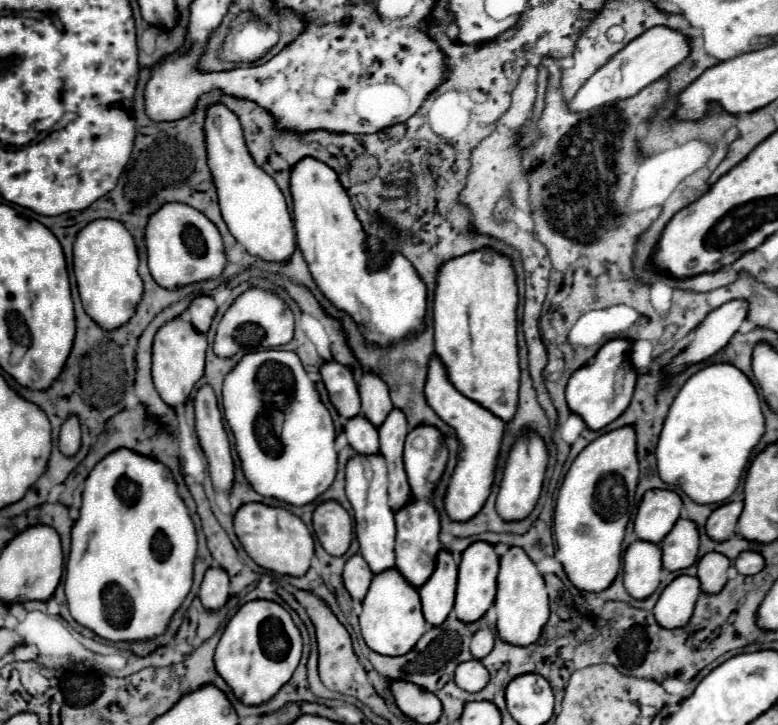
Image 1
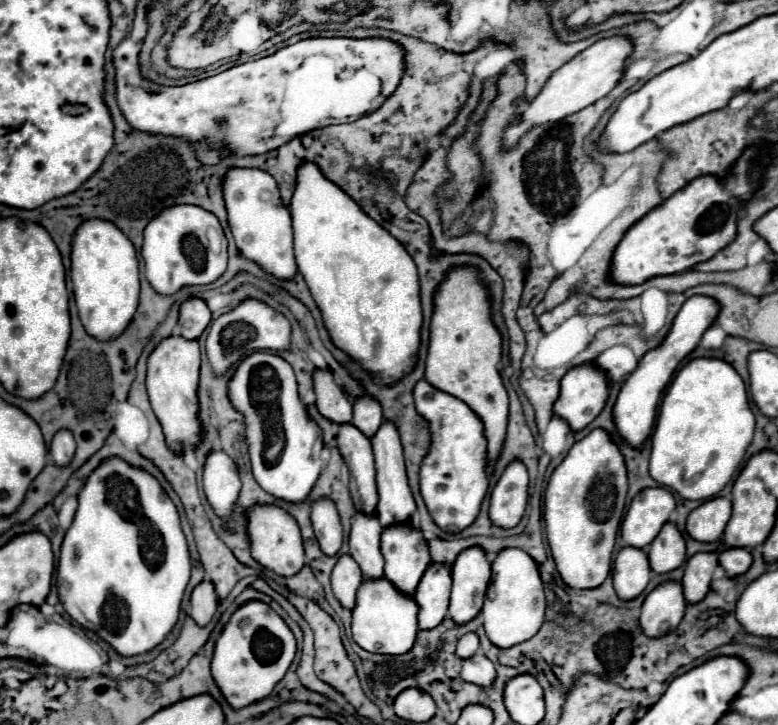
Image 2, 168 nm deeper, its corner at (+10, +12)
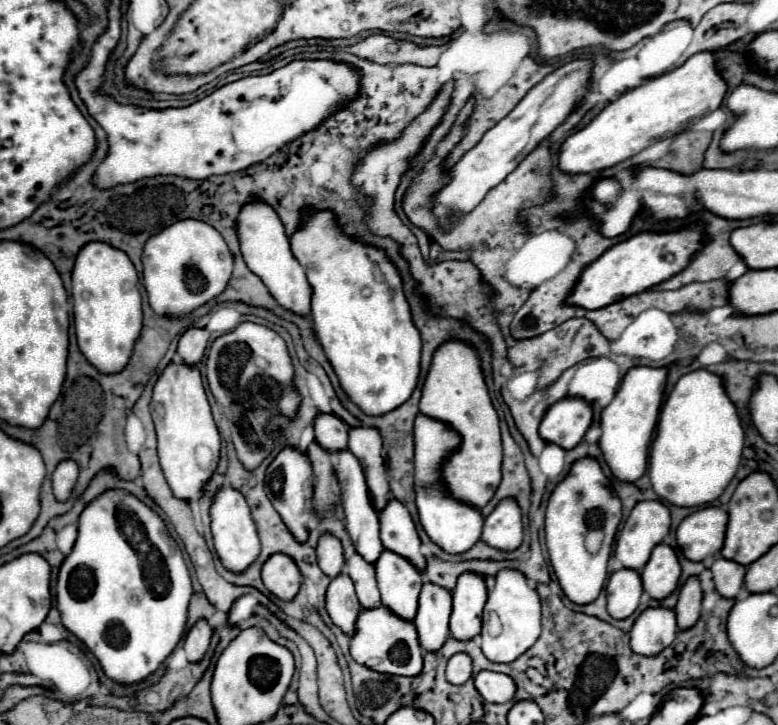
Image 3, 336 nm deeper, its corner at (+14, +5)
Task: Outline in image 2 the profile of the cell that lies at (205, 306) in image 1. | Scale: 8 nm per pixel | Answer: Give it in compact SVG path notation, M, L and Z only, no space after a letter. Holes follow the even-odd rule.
M188 299L186 303L182 303L180 307L180 335L184 339L198 339L204 329L210 323L210 309L206 307L206 303L202 299Z

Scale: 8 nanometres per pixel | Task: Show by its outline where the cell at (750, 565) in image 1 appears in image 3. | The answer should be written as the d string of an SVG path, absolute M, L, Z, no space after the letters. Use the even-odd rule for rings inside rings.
M718 558L710 570L714 574L714 584L716 584L718 594L724 598L736 598L736 594L744 586L746 568L734 560Z

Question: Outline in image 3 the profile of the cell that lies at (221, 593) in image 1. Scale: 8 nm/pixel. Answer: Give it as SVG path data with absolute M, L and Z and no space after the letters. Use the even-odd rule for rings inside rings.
M198 620L186 634L186 642L184 642L184 650L190 662L196 662L204 656L204 652L208 650L210 644L210 636L212 636L212 626L208 624L208 620Z

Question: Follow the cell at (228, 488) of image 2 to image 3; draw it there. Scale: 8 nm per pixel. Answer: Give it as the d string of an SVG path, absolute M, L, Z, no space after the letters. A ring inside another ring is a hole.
M222 484L218 488L214 502L210 506L210 520L212 520L212 536L214 536L216 554L228 570L242 572L250 562L254 562L254 558L258 558L260 542L254 530L254 522L250 518L250 508L246 506L244 496L236 488L232 488L230 484Z

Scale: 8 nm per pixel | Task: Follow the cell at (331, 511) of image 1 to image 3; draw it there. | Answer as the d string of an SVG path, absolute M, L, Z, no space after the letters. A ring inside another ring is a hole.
M322 534L318 540L318 566L322 568L324 574L328 574L330 578L338 576L342 572L344 566L344 554L342 554L342 544L338 538L334 538L332 534Z

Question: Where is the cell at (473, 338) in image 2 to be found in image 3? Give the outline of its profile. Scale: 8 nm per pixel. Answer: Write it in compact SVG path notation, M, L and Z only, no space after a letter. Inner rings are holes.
M448 340L438 346L422 386L420 412L446 422L462 436L462 448L458 448L442 468L442 480L450 496L476 508L486 506L500 482L502 440L500 418L492 406L488 386L484 382L478 350L472 344L462 340Z

